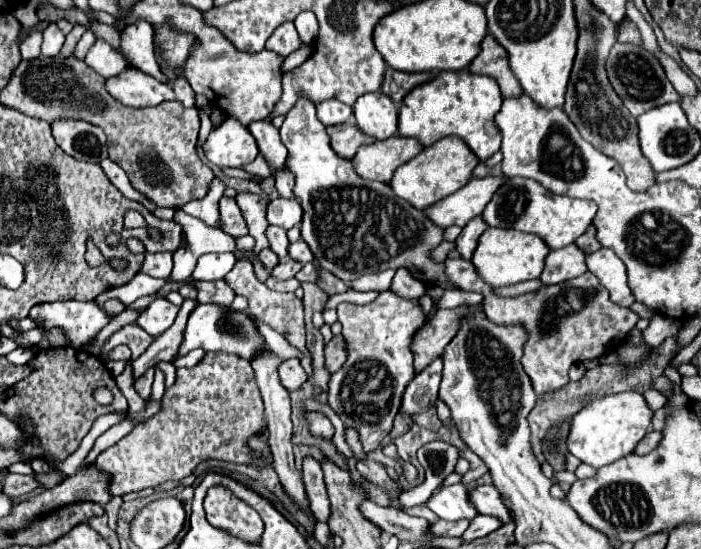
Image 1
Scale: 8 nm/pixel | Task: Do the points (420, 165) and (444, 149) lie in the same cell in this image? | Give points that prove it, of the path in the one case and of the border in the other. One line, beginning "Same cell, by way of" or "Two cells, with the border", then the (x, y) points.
Same cell, by way of (434, 163)

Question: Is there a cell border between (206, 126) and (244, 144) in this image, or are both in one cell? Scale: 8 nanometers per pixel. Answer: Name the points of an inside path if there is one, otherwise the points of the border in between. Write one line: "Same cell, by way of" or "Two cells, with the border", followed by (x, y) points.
Two cells, with the border (202, 148), (202, 146), (207, 141), (209, 134), (211, 134), (211, 132), (214, 129)

